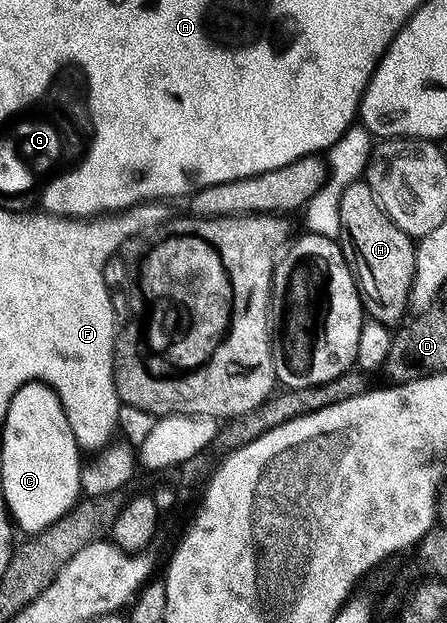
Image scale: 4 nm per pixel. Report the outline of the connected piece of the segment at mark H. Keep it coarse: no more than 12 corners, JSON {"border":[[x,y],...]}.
{"border":[[364,179],[339,202],[347,256],[372,319],[397,326],[417,246]]}

